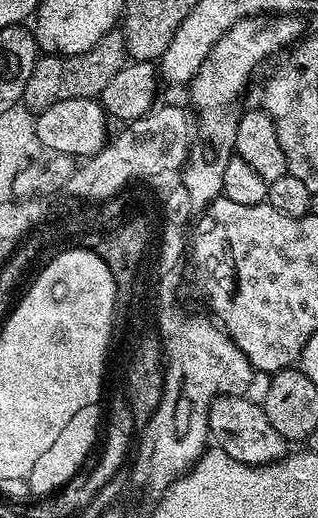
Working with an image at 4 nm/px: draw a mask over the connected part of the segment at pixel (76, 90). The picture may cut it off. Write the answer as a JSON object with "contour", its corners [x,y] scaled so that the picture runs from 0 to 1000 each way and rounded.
{"contour":[[[365,56],[330,64],[292,95],[267,95],[267,102],[239,106],[138,104],[113,118],[104,141],[79,164],[69,205],[88,207],[97,218],[154,210],[154,203],[179,203],[179,195],[230,195],[233,191],[296,191],[321,180],[330,164],[368,149],[381,131],[406,120],[399,89],[384,58]]]}

